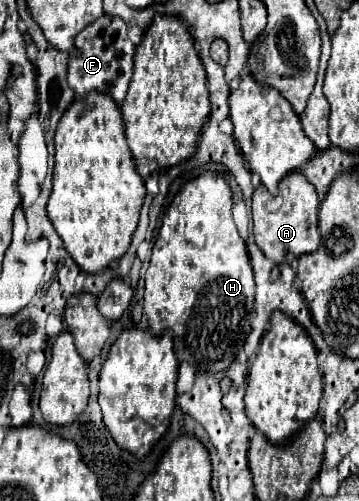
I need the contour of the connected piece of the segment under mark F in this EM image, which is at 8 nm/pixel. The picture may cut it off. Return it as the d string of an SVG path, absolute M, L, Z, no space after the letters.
M101 16L83 28L81 34L75 38L75 48L69 52L69 66L67 66L67 80L69 86L75 90L77 98L85 98L89 92L105 92L117 104L125 100L129 80L133 74L133 56L135 46L127 36L127 24L115 16Z

